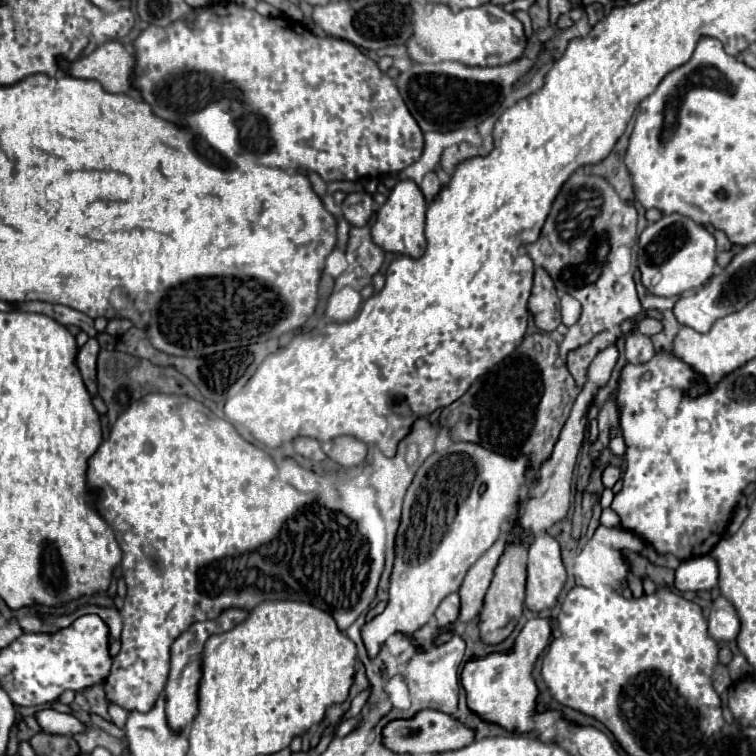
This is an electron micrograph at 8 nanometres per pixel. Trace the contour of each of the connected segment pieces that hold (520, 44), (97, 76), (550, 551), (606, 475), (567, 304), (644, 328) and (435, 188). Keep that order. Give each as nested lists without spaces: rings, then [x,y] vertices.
[[[483,4],[477,8],[463,8],[451,12],[447,6],[433,6],[421,32],[409,38],[407,52],[413,62],[443,62],[455,60],[465,66],[503,66],[521,58],[527,38],[523,24],[501,6]]]
[[[105,42],[89,56],[75,60],[69,66],[71,76],[97,80],[107,92],[125,94],[131,88],[131,74],[135,70],[135,56],[121,42]]]
[[[549,534],[537,536],[529,548],[525,596],[527,608],[533,612],[551,610],[565,586],[565,578],[557,540]]]
[[[605,466],[601,480],[603,480],[605,488],[613,488],[613,484],[619,480],[619,468],[617,466]]]
[[[565,294],[561,298],[561,316],[563,316],[563,324],[565,326],[573,326],[577,320],[579,320],[579,314],[581,314],[581,304],[571,298],[569,294]]]
[[[643,318],[639,324],[637,324],[637,330],[645,336],[651,336],[651,334],[657,334],[663,330],[661,322],[657,318]]]
[[[429,172],[421,182],[421,192],[427,198],[427,202],[431,202],[431,198],[435,198],[435,194],[439,194],[439,190],[441,190],[441,182],[439,182],[437,174]]]

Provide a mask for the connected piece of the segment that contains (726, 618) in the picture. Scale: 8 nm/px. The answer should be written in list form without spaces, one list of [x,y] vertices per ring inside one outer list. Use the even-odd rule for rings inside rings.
[[[723,596],[713,600],[713,608],[711,608],[711,616],[709,616],[709,634],[717,642],[735,640],[739,634],[737,610]]]

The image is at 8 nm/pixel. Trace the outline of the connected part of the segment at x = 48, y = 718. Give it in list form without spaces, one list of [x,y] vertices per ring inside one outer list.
[[[45,706],[43,710],[37,710],[35,720],[41,726],[41,730],[47,732],[47,734],[71,734],[73,736],[73,734],[83,734],[83,732],[89,730],[73,714],[57,712],[51,706]]]

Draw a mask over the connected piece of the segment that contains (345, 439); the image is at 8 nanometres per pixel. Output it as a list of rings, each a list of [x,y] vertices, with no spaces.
[[[339,436],[329,442],[327,456],[343,468],[353,468],[363,464],[367,456],[367,444],[353,436]]]

